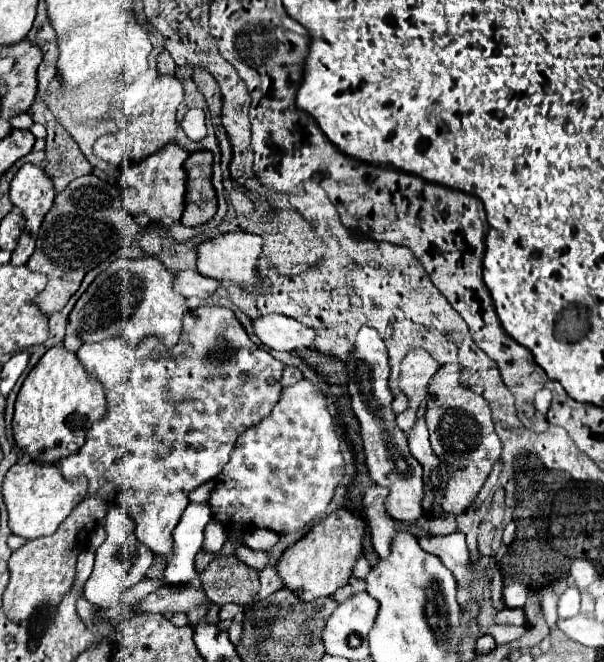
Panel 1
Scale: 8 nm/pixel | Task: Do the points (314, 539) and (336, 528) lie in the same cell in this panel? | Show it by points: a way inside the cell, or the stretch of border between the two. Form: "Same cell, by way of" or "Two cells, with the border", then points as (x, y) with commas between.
Same cell, by way of (326, 539)

